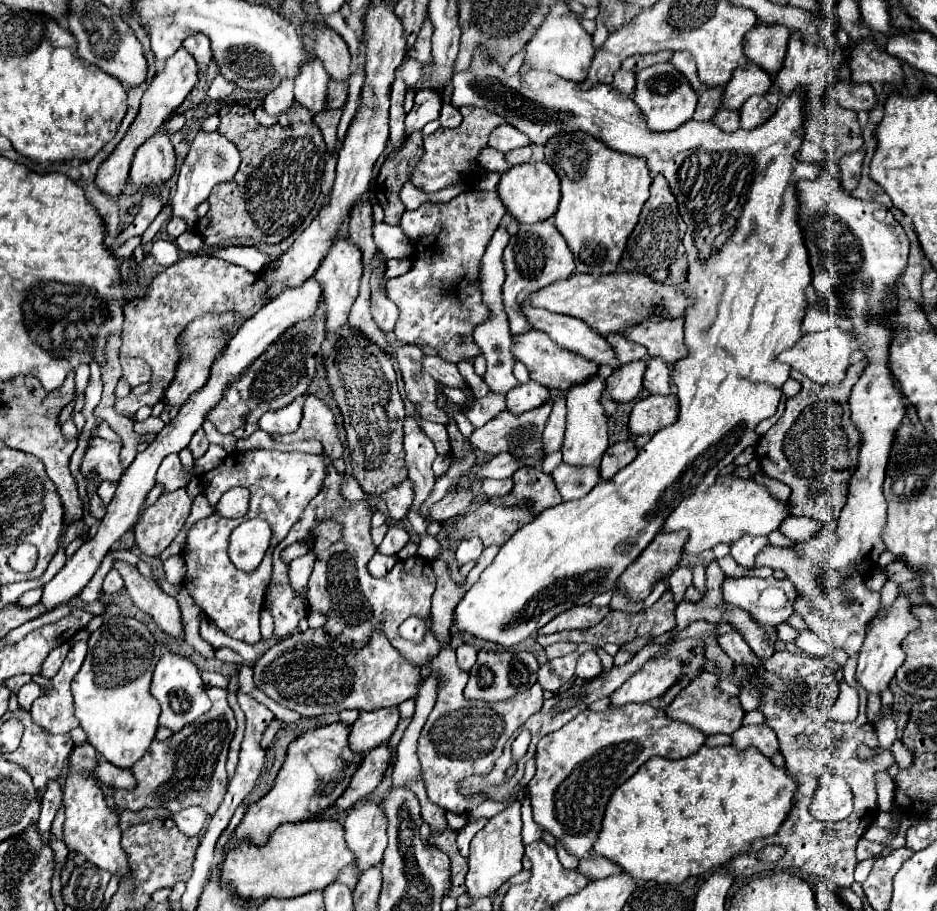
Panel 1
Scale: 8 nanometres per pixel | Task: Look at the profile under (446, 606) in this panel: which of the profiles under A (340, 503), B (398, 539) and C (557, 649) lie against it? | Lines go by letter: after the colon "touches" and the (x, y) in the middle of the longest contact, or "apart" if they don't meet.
A: touches (434, 589)
B: apart
C: apart

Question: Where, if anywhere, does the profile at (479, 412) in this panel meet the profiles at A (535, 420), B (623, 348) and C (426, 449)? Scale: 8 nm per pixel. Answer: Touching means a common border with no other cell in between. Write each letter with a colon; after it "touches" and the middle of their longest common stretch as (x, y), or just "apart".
A: touches (491, 419)
B: apart
C: apart

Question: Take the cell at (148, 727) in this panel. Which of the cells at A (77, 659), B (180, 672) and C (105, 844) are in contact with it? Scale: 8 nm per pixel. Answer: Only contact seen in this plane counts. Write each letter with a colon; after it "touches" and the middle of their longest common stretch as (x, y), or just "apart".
A: touches (72, 680)
B: touches (150, 688)
C: touches (93, 747)

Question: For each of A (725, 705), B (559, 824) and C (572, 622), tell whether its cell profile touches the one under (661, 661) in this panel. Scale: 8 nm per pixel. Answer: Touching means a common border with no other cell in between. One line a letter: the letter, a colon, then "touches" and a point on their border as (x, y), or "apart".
A: touches (681, 689)
B: touches (637, 703)
C: apart

